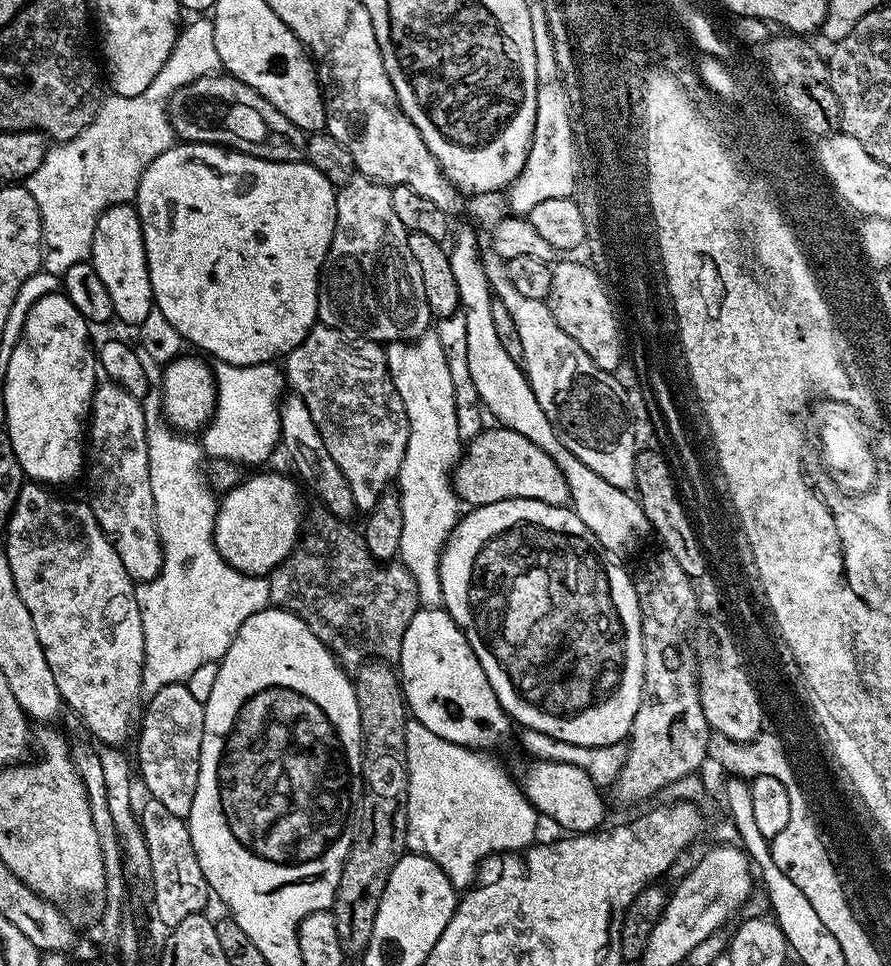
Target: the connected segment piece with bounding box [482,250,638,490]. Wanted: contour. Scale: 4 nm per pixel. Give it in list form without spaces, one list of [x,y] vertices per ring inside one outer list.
[[[488,250],[482,259],[493,297],[506,306],[510,318],[514,318],[514,327],[522,342],[524,374],[534,390],[534,398],[538,398],[538,406],[542,406],[542,414],[550,418],[556,437],[574,458],[586,462],[586,466],[594,470],[594,474],[606,478],[610,486],[635,489],[634,462],[638,439],[632,416],[628,414],[628,404],[624,401],[626,389],[613,373],[594,366],[586,350],[582,350],[582,346],[554,322],[547,300],[526,298],[514,290],[503,258]]]

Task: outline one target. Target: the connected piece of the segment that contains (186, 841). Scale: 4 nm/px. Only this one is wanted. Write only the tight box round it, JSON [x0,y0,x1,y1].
[138,799,210,930]

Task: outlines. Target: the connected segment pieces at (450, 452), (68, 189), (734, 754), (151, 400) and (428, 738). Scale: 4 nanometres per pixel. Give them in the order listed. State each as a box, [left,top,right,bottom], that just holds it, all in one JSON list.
[[384,330,462,608],[26,18,220,274],[709,732,866,946],[136,347,270,694],[406,719,537,890]]

